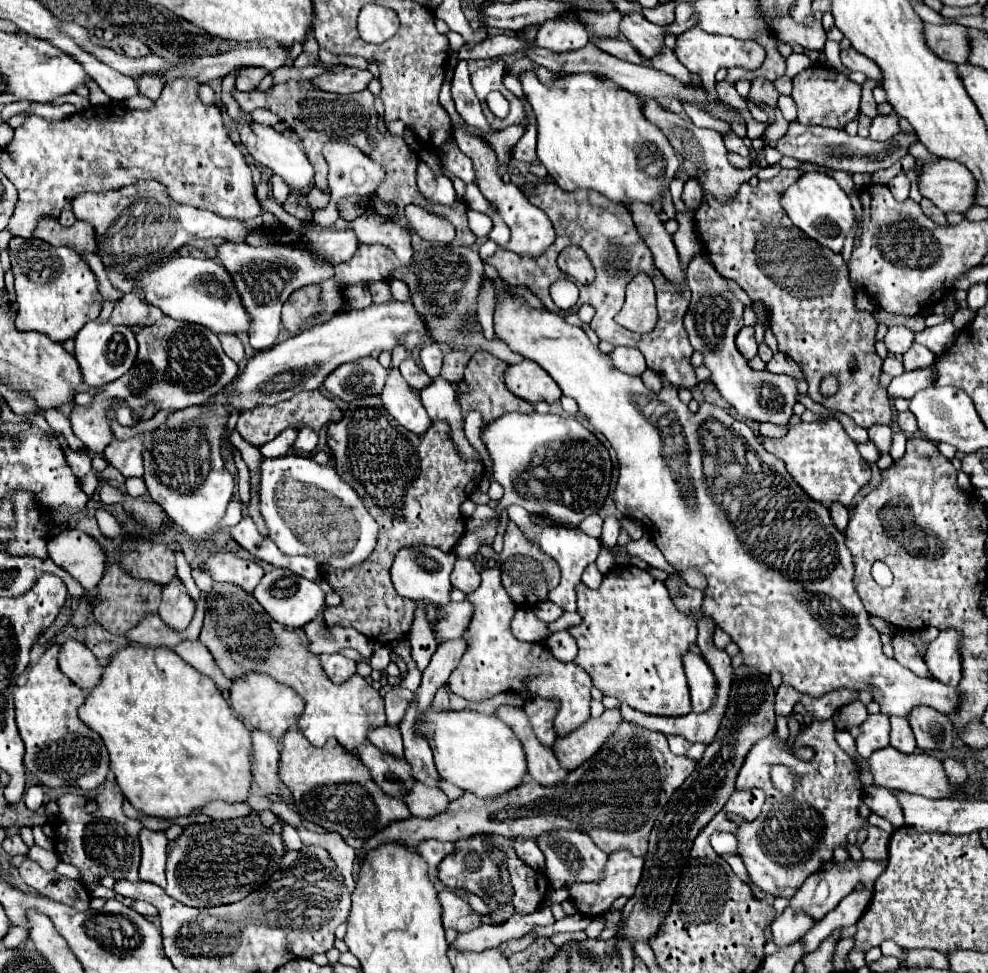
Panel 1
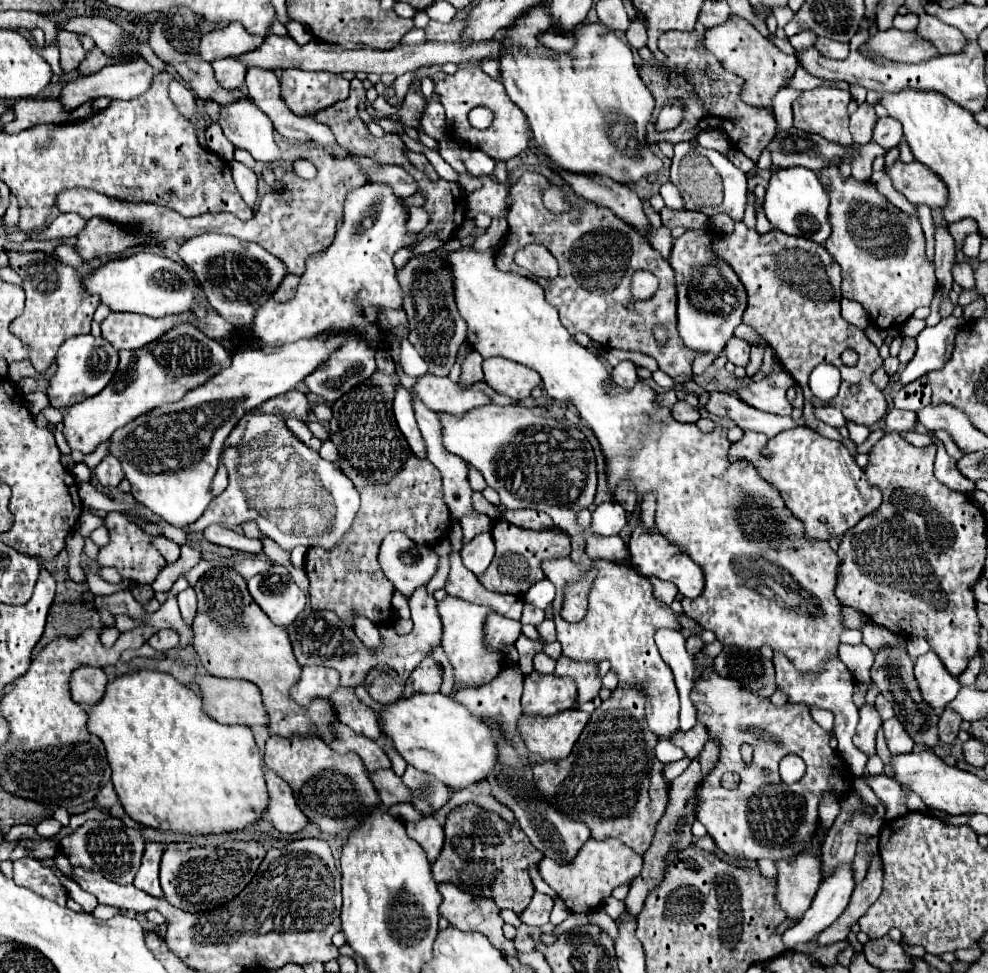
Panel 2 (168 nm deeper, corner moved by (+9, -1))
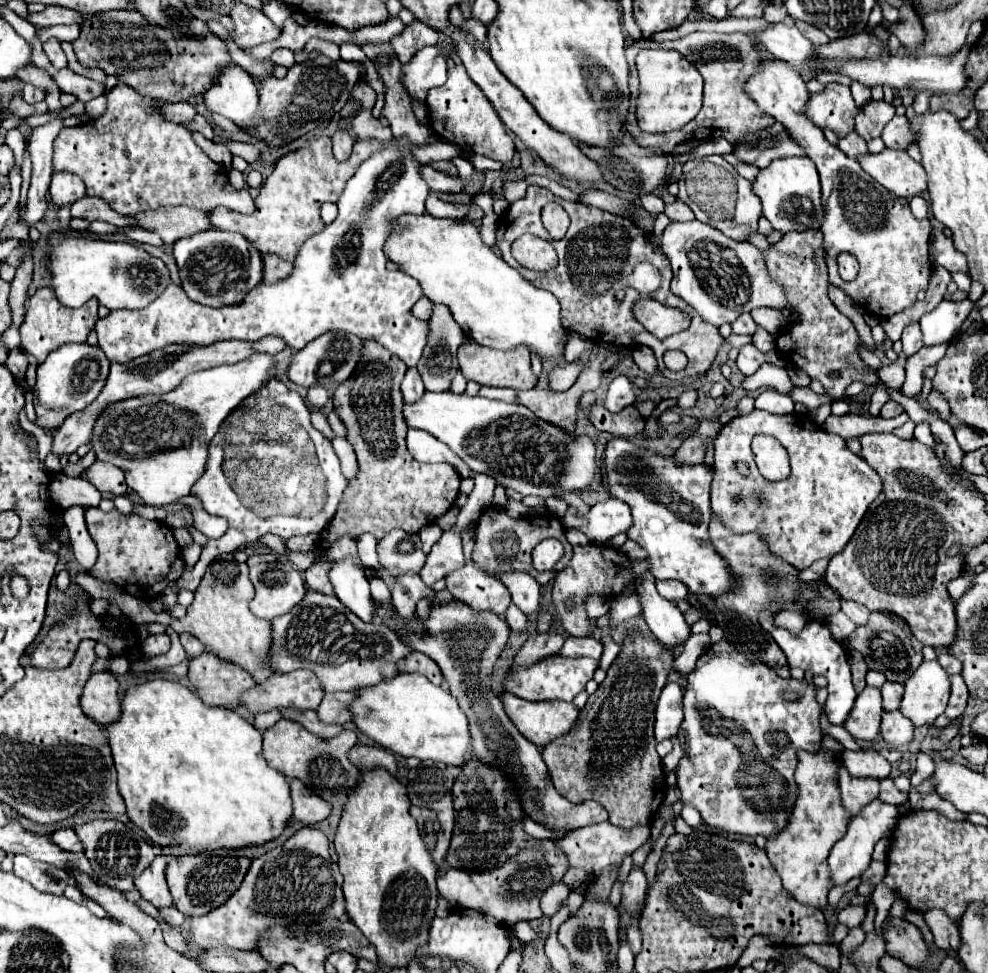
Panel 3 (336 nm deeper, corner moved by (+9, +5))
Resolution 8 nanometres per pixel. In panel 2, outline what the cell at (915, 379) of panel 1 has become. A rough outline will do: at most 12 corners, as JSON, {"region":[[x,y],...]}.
{"region":[[942,318],[918,336],[900,374],[910,384],[950,360],[964,318]]}

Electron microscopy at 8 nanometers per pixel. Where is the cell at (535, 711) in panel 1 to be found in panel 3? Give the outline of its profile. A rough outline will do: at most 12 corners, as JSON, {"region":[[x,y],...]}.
{"region":[[546,658],[518,670],[510,694],[572,702],[594,676],[590,658]]}

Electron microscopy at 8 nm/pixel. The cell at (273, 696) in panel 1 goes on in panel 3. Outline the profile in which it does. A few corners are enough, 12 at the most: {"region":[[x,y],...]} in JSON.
{"region":[[210,652],[190,658],[188,678],[206,706],[236,710],[256,682]]}

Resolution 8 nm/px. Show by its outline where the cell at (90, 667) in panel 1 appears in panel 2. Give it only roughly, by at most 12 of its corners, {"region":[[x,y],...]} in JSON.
{"region":[[80,666],[72,672],[72,700],[94,706],[102,700],[108,676]]}

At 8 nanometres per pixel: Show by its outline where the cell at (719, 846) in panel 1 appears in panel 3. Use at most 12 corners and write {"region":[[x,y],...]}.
{"region":[[684,806],[680,816],[692,828],[702,824],[698,810]]}

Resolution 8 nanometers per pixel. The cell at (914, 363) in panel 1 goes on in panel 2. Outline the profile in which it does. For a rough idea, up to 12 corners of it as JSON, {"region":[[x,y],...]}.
{"region":[[906,336],[898,354],[902,368],[916,354],[916,340]]}

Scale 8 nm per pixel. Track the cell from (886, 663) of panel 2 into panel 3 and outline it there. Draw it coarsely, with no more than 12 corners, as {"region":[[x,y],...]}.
{"region":[[872,612],[848,646],[888,682],[906,684],[922,644],[902,618]]}

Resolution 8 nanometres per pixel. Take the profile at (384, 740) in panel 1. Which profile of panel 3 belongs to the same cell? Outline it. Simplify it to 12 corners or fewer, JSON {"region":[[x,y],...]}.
{"region":[[358,692],[326,694],[318,716],[326,724],[348,724]]}

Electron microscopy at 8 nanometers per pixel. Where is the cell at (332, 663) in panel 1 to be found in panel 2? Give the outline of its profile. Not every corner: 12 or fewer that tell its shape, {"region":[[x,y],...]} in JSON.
{"region":[[304,666],[290,698],[308,708],[338,688],[338,672]]}

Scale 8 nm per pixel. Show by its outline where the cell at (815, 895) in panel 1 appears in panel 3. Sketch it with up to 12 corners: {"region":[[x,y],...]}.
{"region":[[840,768],[842,806],[858,816],[878,796],[878,780]]}

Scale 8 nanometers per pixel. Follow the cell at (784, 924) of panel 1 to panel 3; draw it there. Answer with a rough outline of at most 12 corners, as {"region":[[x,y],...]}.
{"region":[[798,752],[794,818],[766,854],[784,890],[824,908],[848,814],[836,762]]}

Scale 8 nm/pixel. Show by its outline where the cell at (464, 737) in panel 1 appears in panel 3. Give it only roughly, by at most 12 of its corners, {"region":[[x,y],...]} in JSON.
{"region":[[418,674],[358,690],[354,722],[382,748],[470,760],[470,724]]}

